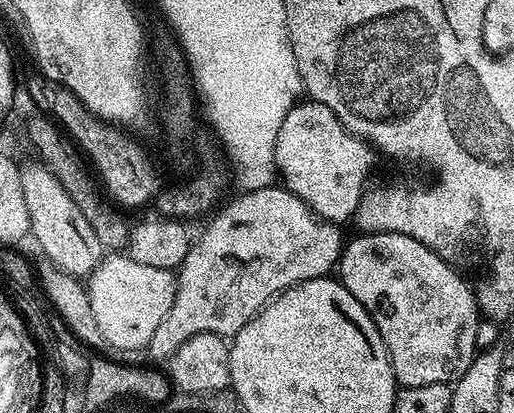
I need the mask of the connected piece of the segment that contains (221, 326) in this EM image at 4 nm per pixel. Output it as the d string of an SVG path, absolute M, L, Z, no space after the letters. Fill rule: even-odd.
M268 184L264 188L248 190L237 196L239 198L232 199L230 203L227 201L209 219L211 222L203 228L199 238L197 235L193 239L184 264L176 271L176 300L170 314L164 316L164 320L160 320L160 325L156 327L156 332L152 332L148 347L148 353L155 358L155 363L165 363L174 355L176 348L184 344L184 340L197 334L238 334L240 328L248 324L248 320L252 320L287 288L327 277L337 267L344 245L344 237L338 231L341 229L335 223L319 218L311 206L304 204L304 200L287 190L285 185Z

